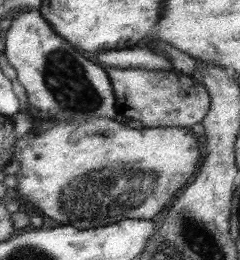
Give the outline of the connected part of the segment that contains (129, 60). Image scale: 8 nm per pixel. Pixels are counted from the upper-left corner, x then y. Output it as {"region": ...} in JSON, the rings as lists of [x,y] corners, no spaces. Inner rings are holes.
{"region":[[[134,47],[134,49],[126,49],[126,51],[100,51],[98,53],[98,61],[106,63],[109,66],[117,68],[144,68],[148,70],[174,70],[170,61],[166,61],[164,57],[142,49],[142,47]]]}

